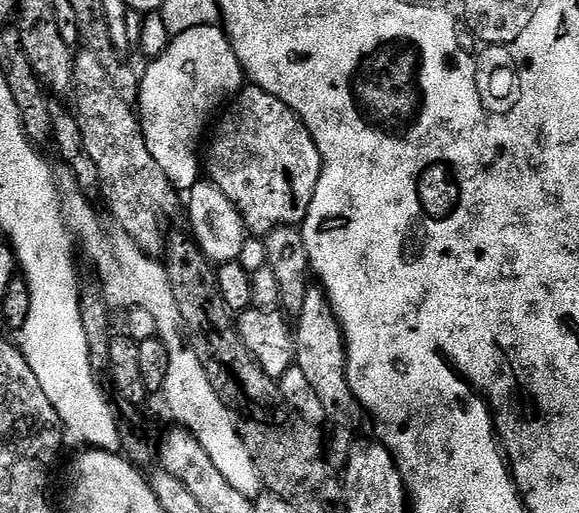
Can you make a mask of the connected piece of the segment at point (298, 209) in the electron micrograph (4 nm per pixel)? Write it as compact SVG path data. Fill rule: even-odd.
M255 86L241 88L223 112L219 117L221 120L216 133L215 128L211 133L212 145L209 148L207 145L206 148L207 179L216 184L234 202L234 206L238 206L251 235L264 238L275 228L303 225L310 210L310 202L314 202L314 190L318 190L318 180L324 173L324 163L310 130L306 130L298 114L290 110L286 102Z

